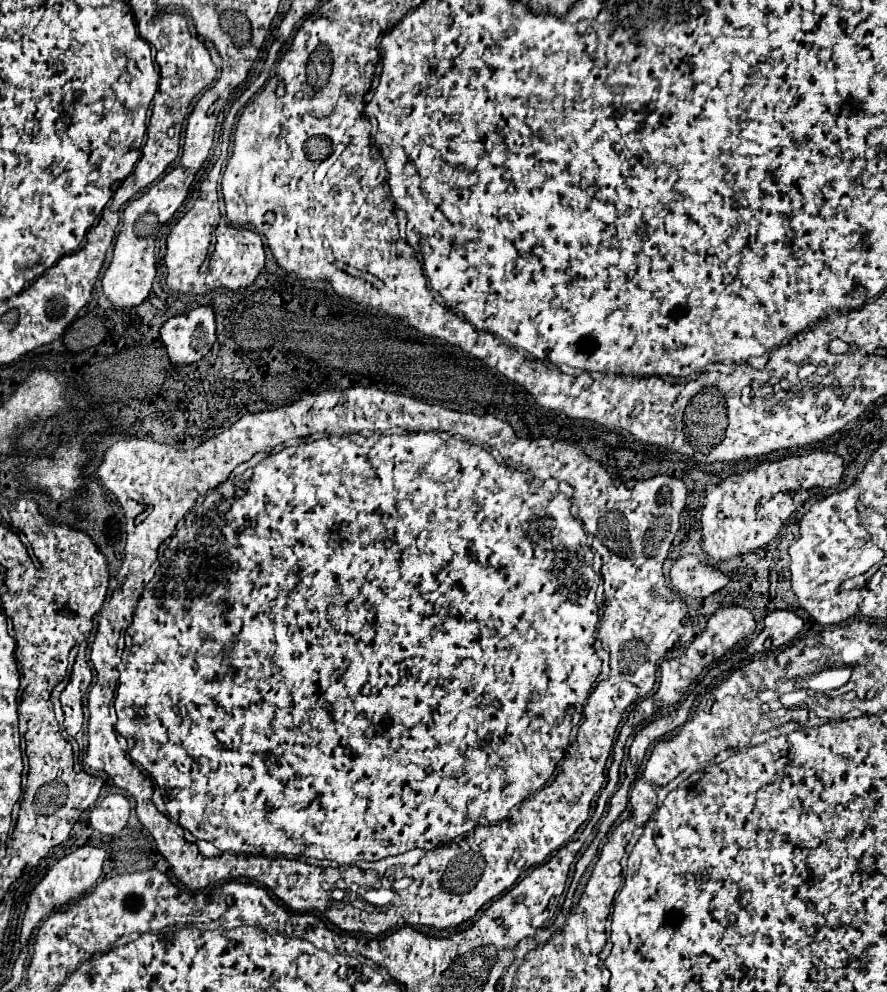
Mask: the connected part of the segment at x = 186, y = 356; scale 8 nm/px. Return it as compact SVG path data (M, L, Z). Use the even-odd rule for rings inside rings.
M212 305L196 307L186 315L170 317L162 329L160 337L166 345L168 357L174 365L194 363L202 359L214 345L214 309Z

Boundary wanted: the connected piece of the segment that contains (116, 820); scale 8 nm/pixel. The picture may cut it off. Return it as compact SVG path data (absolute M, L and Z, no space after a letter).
M106 795L90 811L90 825L106 835L116 835L124 829L130 815L130 803L124 795Z

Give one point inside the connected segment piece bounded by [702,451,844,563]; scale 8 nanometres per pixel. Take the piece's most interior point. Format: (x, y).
(761, 499)

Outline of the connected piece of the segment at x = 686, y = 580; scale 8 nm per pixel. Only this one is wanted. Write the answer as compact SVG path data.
M686 555L672 565L670 581L684 597L708 597L720 591L730 581L730 575L696 555Z

